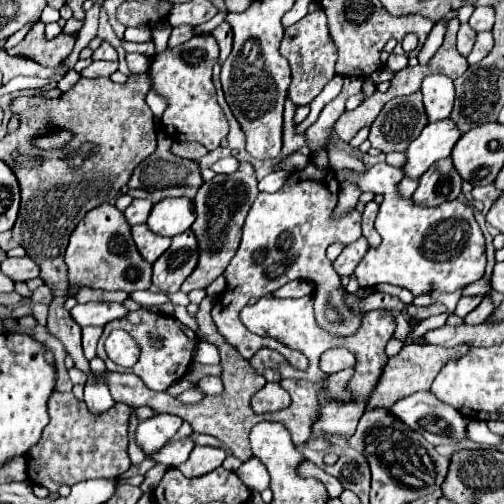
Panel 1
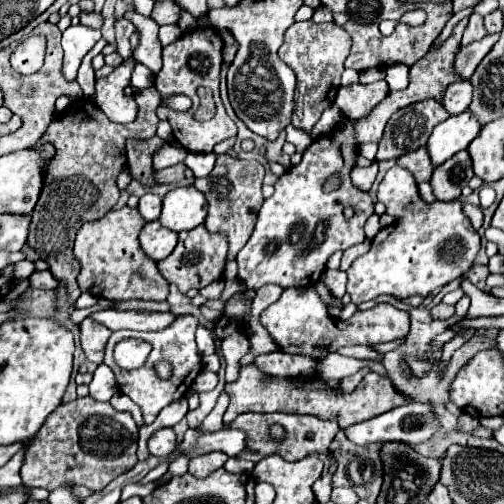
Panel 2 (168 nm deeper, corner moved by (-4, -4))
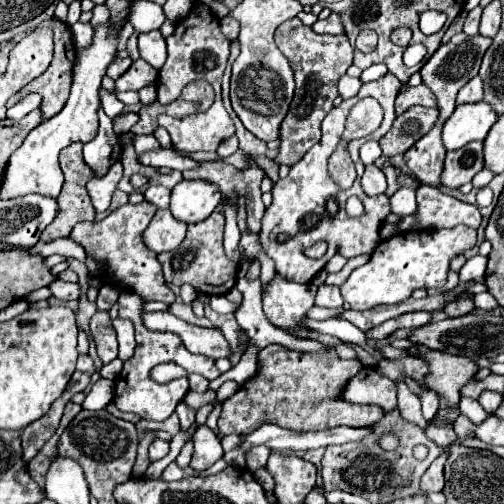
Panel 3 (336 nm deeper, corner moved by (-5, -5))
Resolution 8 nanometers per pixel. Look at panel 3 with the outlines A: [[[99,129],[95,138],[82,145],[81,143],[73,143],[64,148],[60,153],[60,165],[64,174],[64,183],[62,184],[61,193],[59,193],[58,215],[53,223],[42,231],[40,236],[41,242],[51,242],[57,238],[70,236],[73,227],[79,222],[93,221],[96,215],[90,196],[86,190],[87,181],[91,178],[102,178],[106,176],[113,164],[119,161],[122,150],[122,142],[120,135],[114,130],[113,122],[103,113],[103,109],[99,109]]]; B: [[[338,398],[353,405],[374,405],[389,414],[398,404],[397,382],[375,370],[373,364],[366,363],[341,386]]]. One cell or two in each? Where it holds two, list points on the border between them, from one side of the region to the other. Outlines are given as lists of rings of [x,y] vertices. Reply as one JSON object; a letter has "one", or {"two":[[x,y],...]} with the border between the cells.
{"A":{"two":[[83,145],[81,153],[84,163],[94,176]]},"B":"one"}

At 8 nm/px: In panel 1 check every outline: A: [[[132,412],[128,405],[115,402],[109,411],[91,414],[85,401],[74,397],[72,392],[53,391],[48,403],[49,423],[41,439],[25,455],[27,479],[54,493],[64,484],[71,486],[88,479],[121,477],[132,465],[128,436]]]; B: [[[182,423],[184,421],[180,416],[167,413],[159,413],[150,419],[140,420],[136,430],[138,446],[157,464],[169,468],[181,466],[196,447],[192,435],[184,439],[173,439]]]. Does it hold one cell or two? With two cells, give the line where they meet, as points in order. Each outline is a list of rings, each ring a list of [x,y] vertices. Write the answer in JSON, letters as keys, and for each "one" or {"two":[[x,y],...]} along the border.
{"A":"one","B":{"two":[[173,439],[153,453],[146,455]]}}

